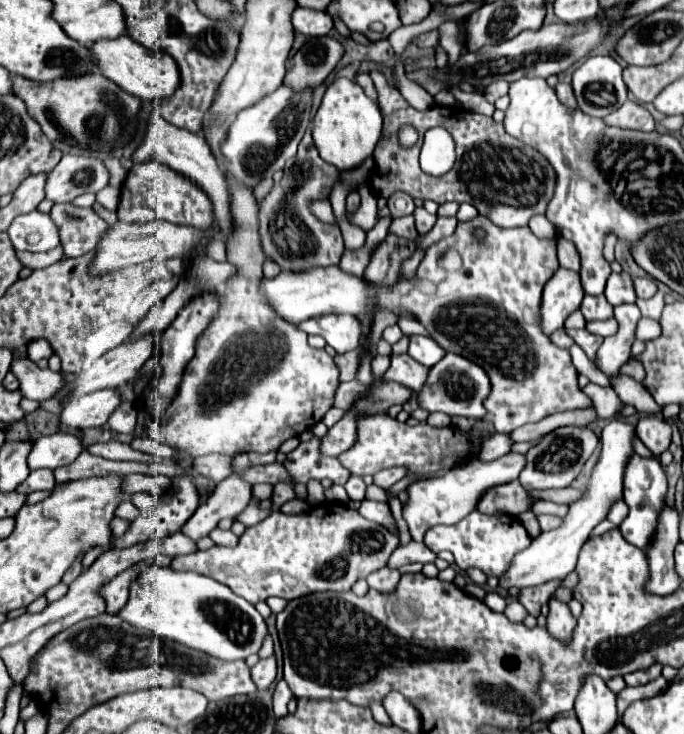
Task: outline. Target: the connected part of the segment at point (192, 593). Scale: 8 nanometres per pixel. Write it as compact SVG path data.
M156 565L144 569L130 585L130 599L116 615L134 627L152 631L226 663L258 653L268 635L266 621L256 607L230 591L230 587L192 571L172 571L170 567Z

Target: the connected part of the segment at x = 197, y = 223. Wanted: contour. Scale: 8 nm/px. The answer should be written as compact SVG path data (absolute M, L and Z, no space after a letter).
M162 163L132 165L122 185L118 219L128 223L164 219L174 225L190 225L202 233L214 227L214 215L210 215L210 199L206 199L206 195L202 195L198 187L190 187L188 179L182 179L182 175L174 175L174 171L170 171L168 167L162 167Z

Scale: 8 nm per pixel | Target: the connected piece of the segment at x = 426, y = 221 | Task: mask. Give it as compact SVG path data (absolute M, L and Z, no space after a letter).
M416 207L416 211L414 211L414 219L416 219L418 235L426 235L426 233L434 227L434 223L436 223L436 215L426 213L424 207Z

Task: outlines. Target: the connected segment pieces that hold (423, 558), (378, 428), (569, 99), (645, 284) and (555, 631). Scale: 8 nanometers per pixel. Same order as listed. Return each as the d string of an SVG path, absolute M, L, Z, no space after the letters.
M410 541L406 545L400 545L390 561L388 561L388 567L392 569L398 569L400 565L406 565L406 563L430 563L436 559L436 553L432 553L424 543L416 543L416 541Z
M374 415L370 419L362 419L362 423L358 423L358 429L358 443L338 457L352 475L376 475L378 471L388 467L408 467L410 473L436 473L438 469L454 467L460 461L458 453L468 455L472 451L472 437L458 427L410 427L408 423L400 423L396 419L390 419L388 415Z
M558 81L558 85L556 85L554 89L556 89L558 99L560 99L566 107L576 107L576 99L574 99L572 85L570 85L570 83L562 83L562 81Z
M634 277L634 289L640 299L650 299L656 293L656 283L646 277Z
M550 599L548 607L550 607L550 613L548 613L548 631L550 631L556 639L562 639L562 641L566 641L566 637L570 639L576 619L574 619L574 615L570 613L568 603L558 601L558 599Z

